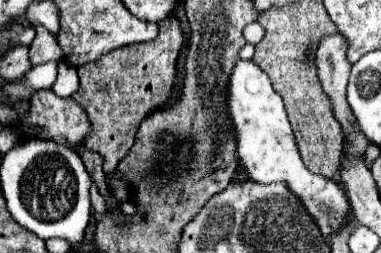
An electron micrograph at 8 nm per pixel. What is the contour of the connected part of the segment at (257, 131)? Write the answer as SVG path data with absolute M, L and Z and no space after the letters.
M239 61L231 73L229 85L229 113L237 133L239 163L247 171L251 181L275 183L287 181L291 191L305 203L307 211L313 215L315 223L329 237L339 229L345 215L349 215L349 203L343 189L321 175L313 175L301 161L295 145L295 137L289 122L283 100L271 87L269 77L253 61Z

